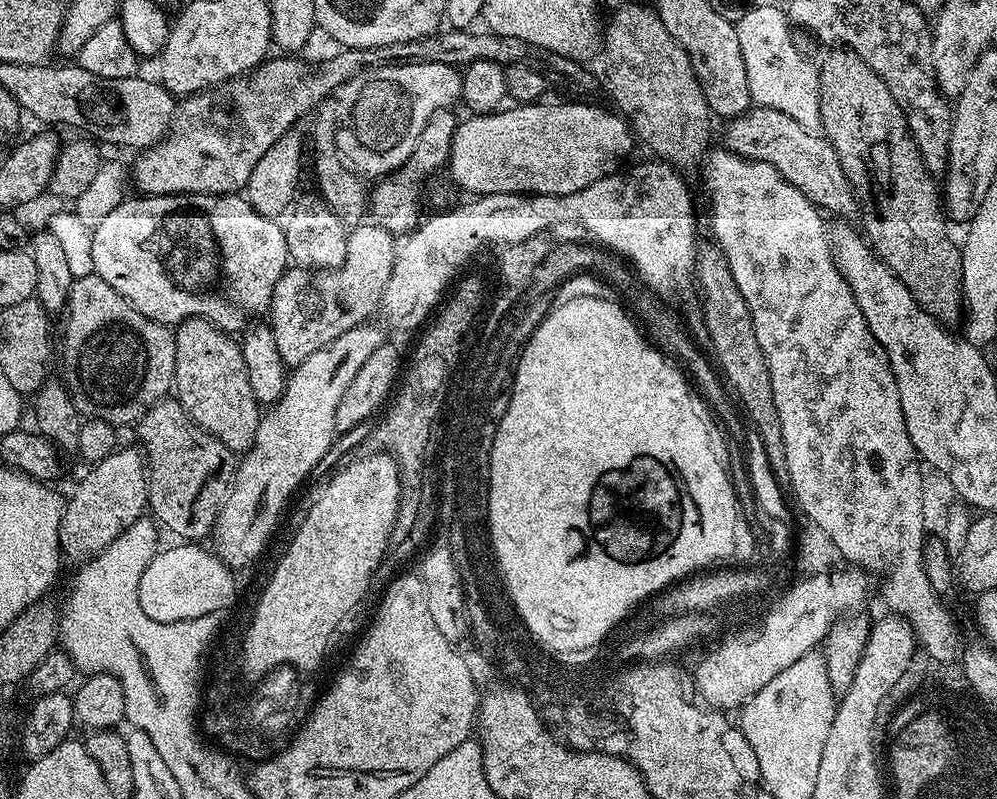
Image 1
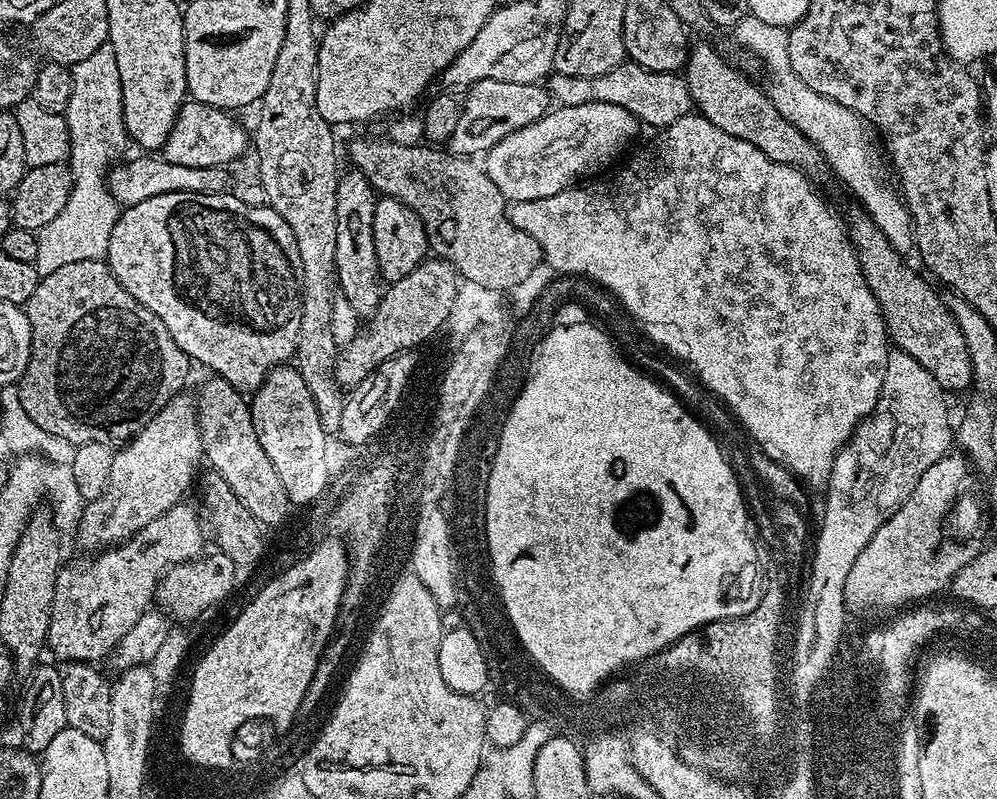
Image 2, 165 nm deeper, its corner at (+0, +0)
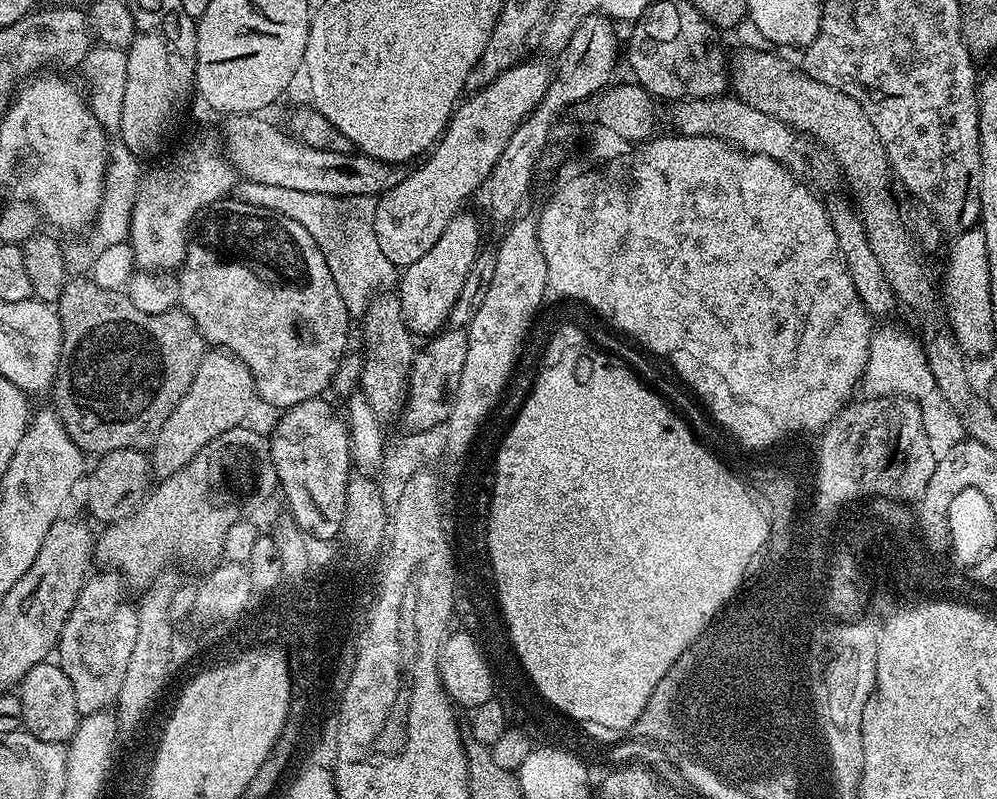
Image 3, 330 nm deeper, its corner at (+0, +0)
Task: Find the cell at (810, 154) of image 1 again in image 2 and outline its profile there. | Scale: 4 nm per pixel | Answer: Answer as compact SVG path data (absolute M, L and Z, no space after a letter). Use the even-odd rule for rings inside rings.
M856 210L846 220L846 227L860 269L866 278L866 286L870 286L880 312L884 315L891 343L921 363L937 379L945 393L970 389L972 366L966 338L961 334L959 323L952 316L945 298L943 300L936 293L937 285L931 279L923 280L908 265L909 261L895 252L886 235L882 234L865 211Z

